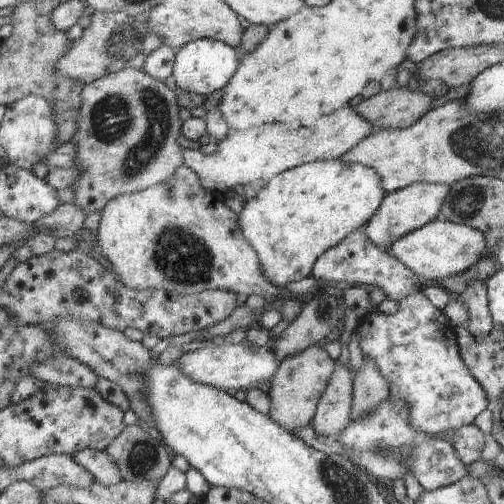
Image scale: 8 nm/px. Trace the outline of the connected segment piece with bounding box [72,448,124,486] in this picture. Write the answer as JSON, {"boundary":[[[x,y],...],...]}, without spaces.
{"boundary":[[[85,448],[72,455],[79,464],[83,465],[83,468],[91,472],[95,481],[99,481],[101,484],[115,486],[124,479],[118,464],[111,460],[106,451]]]}

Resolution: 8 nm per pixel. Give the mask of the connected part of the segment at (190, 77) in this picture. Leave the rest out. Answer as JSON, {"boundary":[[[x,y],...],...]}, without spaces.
{"boundary":[[[197,39],[178,48],[174,62],[174,81],[180,91],[205,96],[220,90],[238,70],[237,52],[222,41]]]}

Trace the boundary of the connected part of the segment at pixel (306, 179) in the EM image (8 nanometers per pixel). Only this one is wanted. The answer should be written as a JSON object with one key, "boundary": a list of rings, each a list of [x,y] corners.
{"boundary":[[[316,160],[272,176],[260,188],[255,198],[245,199],[238,216],[238,227],[243,240],[250,243],[257,254],[259,272],[265,282],[282,289],[291,282],[310,275],[315,259],[335,246],[351,231],[361,228],[379,208],[386,192],[381,188],[379,176],[361,164],[349,164],[343,160]]]}

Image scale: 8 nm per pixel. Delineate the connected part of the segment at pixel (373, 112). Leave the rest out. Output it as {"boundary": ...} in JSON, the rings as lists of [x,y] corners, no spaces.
{"boundary":[[[395,85],[389,90],[380,90],[371,98],[363,99],[352,111],[369,122],[374,130],[399,130],[411,126],[423,116],[430,109],[431,101],[431,93]]]}

